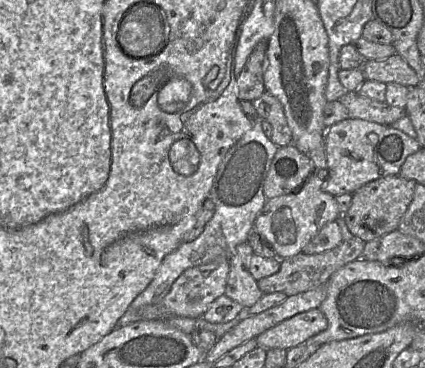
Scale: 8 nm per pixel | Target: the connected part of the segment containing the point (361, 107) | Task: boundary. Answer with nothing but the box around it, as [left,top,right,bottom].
[338,93,406,125]

